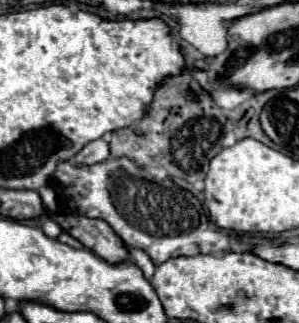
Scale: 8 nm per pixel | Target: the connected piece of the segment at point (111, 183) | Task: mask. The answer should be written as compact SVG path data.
M108 157L94 165L74 165L72 161L60 161L54 171L54 189L58 195L58 213L88 215L90 219L104 219L126 245L142 249L150 255L154 265L180 255L198 253L244 253L254 245L240 241L238 237L216 229L206 217L200 201L186 189L180 189L170 179L156 183L148 179L144 167L138 167L128 157Z

